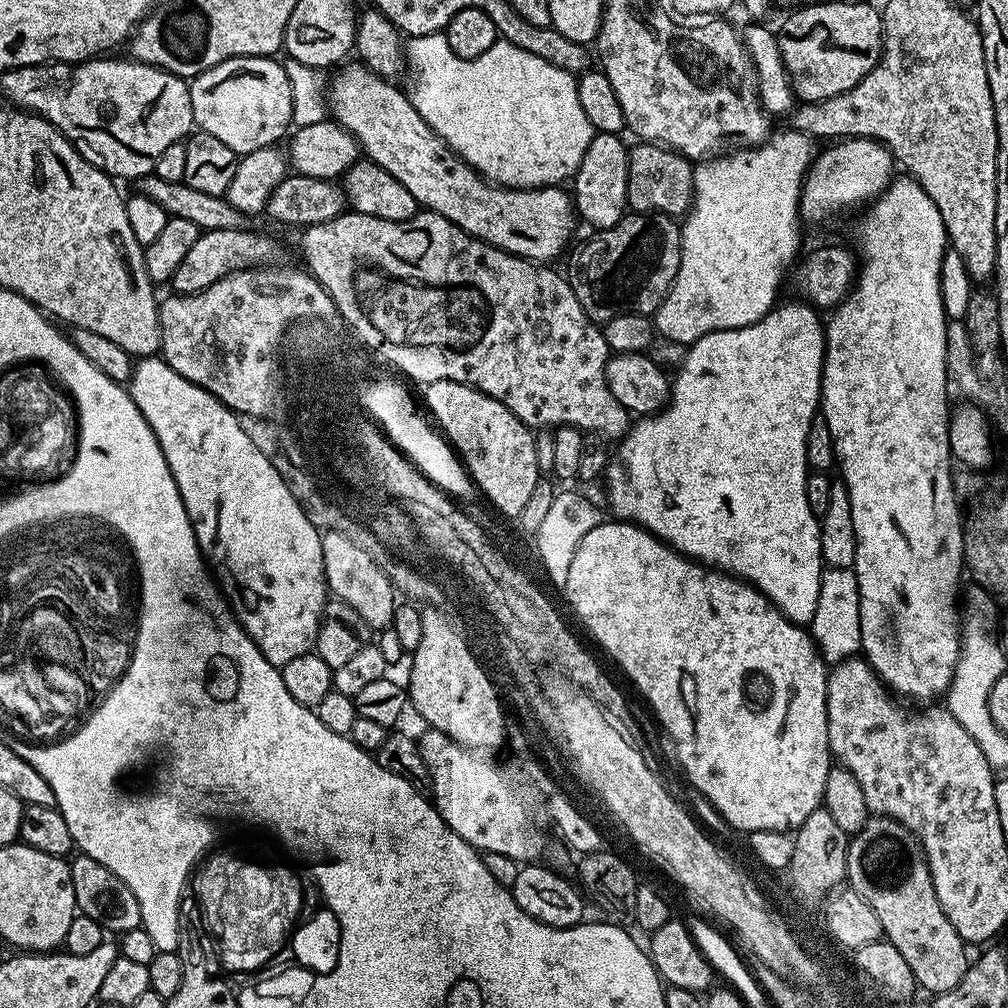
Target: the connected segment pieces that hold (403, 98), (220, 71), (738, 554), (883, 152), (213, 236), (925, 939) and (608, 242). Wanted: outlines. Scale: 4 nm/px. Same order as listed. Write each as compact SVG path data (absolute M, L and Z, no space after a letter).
M359 62L347 64L339 69L341 72L333 78L332 86L330 82L326 92L331 119L356 139L361 153L367 159L382 166L386 174L394 174L394 178L398 178L398 182L402 182L402 186L406 186L406 190L414 194L421 209L437 212L439 216L454 222L454 226L469 232L477 240L485 240L487 244L493 244L495 248L501 248L504 252L513 252L525 260L552 262L552 259L567 246L572 231L575 230L576 224L578 225L578 217L574 211L574 201L563 187L505 188L485 180L428 125L422 114L418 114L407 91L399 92L392 85L395 83L391 79L372 72Z
M266 56L230 58L202 74L191 77L190 106L195 127L206 134L214 134L214 138L220 139L225 146L230 146L230 150L234 150L237 157L279 145L279 140L284 135L289 135L292 124L291 88L286 70L279 59Z
M777 303L771 312L767 312L763 318L750 326L711 332L687 345L684 361L675 369L674 379L670 384L667 406L650 416L637 419L629 427L615 445L616 453L614 451L611 453L604 470L602 484L608 487L608 504L612 507L613 517L629 524L637 524L639 528L645 528L675 552L681 552L689 560L695 560L697 564L703 564L717 572L726 572L738 580L747 580L758 591L764 593L764 597L770 600L790 622L808 626L814 618L814 610L818 610L820 576L826 571L820 545L820 521L810 510L810 502L806 502L806 482L810 475L806 458L806 438L812 420L818 415L820 408L825 325L822 323L821 313L811 304L795 303Z
M844 138L825 148L828 149L825 152L823 149L812 161L808 168L808 174L804 177L804 188L800 191L800 219L805 225L820 224L823 220L832 220L835 216L840 216L843 212L858 207L859 204L871 205L876 197L886 191L894 179L894 173L892 173L894 157L879 140Z
M247 227L234 230L210 230L201 231L198 242L194 242L192 249L178 262L178 270L174 270L170 281L173 293L181 296L189 296L195 292L201 292L209 288L214 282L218 282L223 276L231 272L242 272L249 266L268 266L279 254L280 248L272 236L263 236L260 232L248 232Z
M873 815L866 822L866 826L862 826L862 830L855 833L848 841L846 870L847 887L860 895L874 910L878 921L881 922L883 935L896 947L898 954L906 958L906 966L910 966L917 985L932 992L931 994L939 994L958 986L970 963L970 955L968 956L967 952L969 949L958 934L958 930L950 926L950 918L946 918L938 902L932 875L928 869L928 860L924 856L923 846L916 840L916 835L889 816Z
M646 212L625 214L614 226L597 231L589 244L584 244L568 260L568 285L574 290L574 298L582 302L582 310L603 326L608 320L622 314L638 314L651 317L662 306L666 294L672 289L680 265L680 238L682 228L673 217Z

